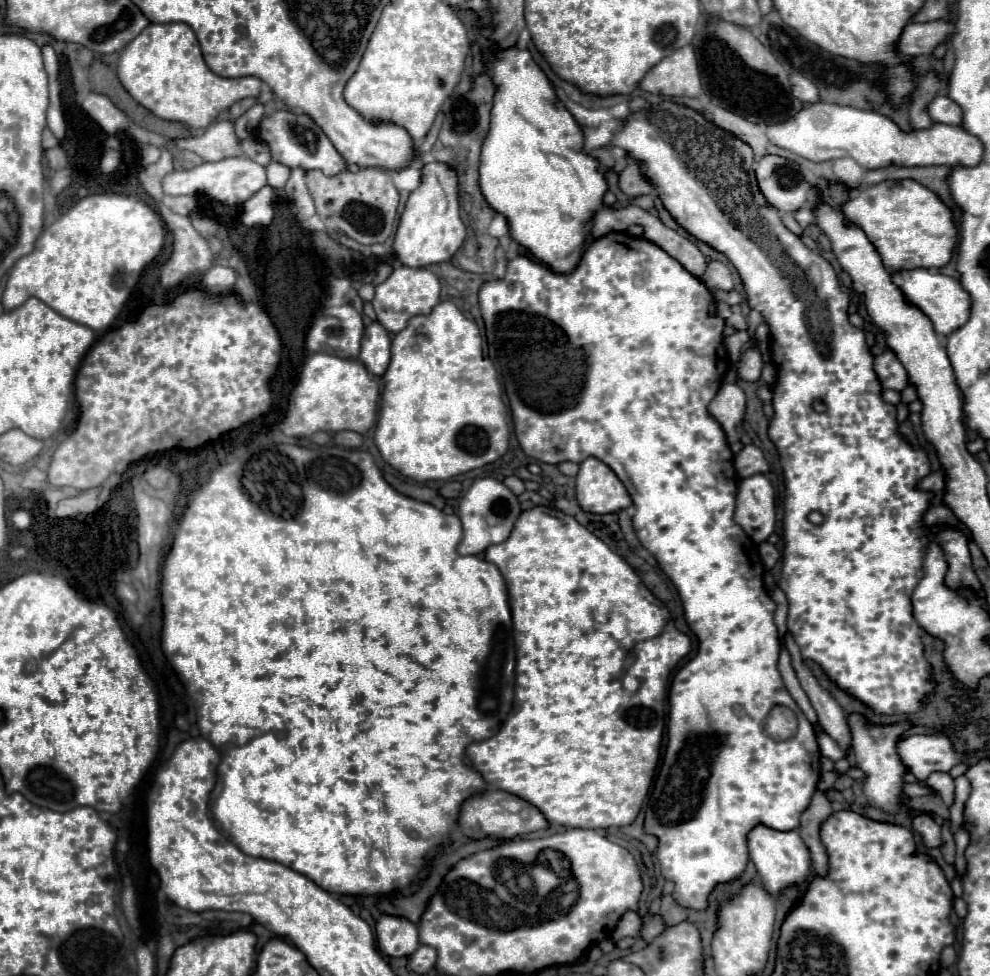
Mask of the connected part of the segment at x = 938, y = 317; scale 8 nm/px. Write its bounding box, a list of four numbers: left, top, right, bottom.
[893,270,971,336]

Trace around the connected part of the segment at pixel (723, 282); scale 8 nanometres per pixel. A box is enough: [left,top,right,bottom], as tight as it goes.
[703,261,733,290]

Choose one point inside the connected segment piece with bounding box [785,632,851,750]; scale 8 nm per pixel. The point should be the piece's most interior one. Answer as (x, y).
(831, 718)

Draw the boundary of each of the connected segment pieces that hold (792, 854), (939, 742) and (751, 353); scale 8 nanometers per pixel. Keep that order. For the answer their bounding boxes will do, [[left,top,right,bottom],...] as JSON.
[[747,824,811,896],[897,734,961,790],[735,348,763,382]]

